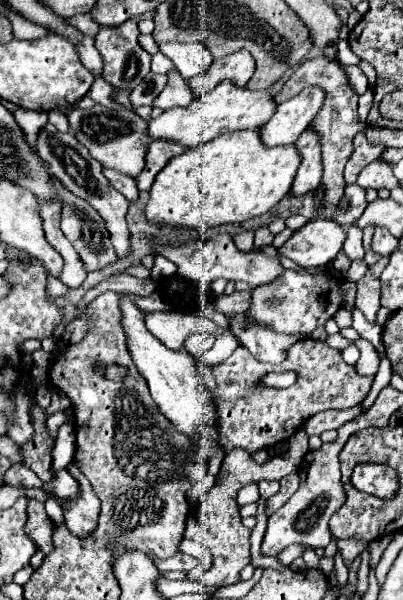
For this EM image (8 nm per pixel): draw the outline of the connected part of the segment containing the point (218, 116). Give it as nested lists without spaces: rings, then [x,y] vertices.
[[[222,81],[216,89],[212,89],[204,97],[194,99],[188,107],[168,109],[160,117],[148,121],[146,133],[150,141],[164,139],[164,141],[178,143],[186,149],[194,149],[228,131],[256,129],[272,117],[274,109],[276,105],[272,101],[272,95],[268,95],[266,91],[250,91],[246,87],[234,87],[230,81]]]

